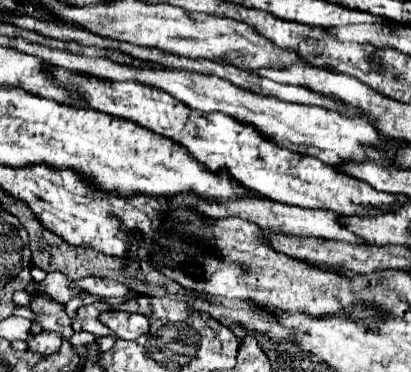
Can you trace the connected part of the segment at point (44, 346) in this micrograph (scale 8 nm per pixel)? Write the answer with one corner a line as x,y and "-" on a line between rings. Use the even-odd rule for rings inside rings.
40,332
38,336
28,338
28,350
38,354
52,354
60,346
60,336
56,332

